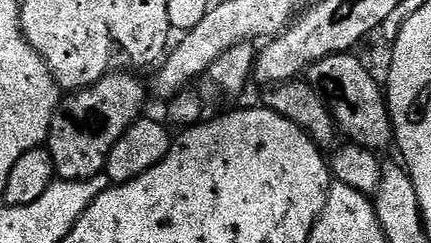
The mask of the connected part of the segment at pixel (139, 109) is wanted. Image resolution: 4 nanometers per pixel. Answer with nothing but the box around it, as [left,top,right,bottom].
[45,71,149,181]

